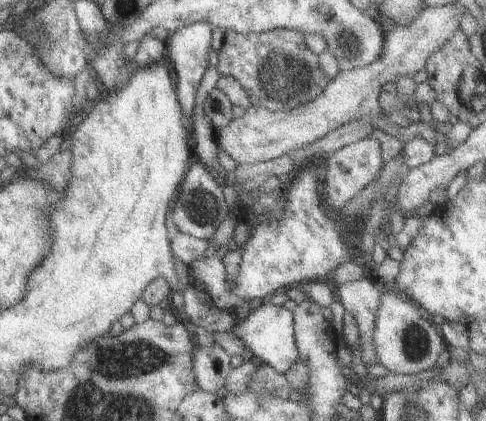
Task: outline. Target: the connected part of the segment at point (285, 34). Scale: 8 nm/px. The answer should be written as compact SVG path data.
M276 28L264 33L241 34L226 31L222 37L222 48L218 51L218 66L222 76L234 78L249 94L252 106L268 111L284 111L304 105L322 93L329 79L319 68L319 56L308 50L305 35L298 30Z

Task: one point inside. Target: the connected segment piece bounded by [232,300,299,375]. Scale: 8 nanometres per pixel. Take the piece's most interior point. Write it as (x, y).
(268, 332)

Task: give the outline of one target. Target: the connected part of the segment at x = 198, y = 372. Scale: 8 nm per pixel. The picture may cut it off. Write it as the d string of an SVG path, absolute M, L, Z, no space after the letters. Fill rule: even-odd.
M215 342L209 346L196 346L192 365L199 389L206 393L217 393L219 389L222 389L232 368L230 359L231 356L228 356Z

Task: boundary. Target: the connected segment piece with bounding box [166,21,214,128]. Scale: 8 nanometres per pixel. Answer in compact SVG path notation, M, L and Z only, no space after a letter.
M195 21L189 26L180 28L176 33L170 36L170 39L166 41L168 45L168 59L174 64L174 70L176 71L176 95L178 103L182 108L185 115L185 124L188 128L192 127L192 114L195 108L195 98L197 94L198 86L204 77L204 74L208 71L209 65L209 53L211 52L212 27L208 22Z

